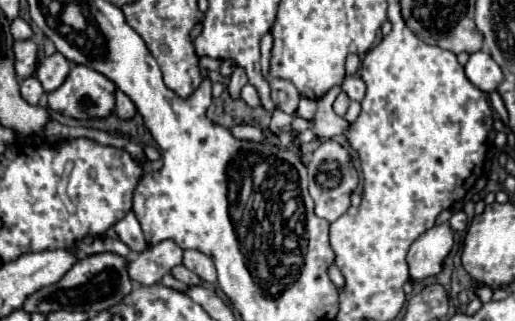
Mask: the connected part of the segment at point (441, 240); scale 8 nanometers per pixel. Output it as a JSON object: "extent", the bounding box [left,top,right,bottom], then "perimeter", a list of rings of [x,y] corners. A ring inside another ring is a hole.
{"extent":[407,222,453,282],"perimeter":[[[447,222],[429,228],[415,244],[409,248],[407,264],[411,282],[419,282],[425,278],[433,278],[441,274],[443,262],[453,248],[453,230]]]}

